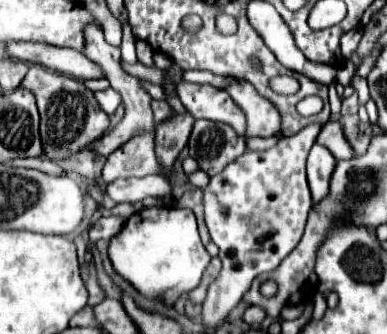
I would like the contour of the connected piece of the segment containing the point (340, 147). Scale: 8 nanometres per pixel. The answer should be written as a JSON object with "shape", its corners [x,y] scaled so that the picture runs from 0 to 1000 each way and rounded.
{"shape":[[[848,362],[848,368],[837,368],[817,422],[822,422],[827,434],[848,440],[853,458],[863,458],[868,476],[904,476],[904,470],[915,470],[915,452],[910,452],[910,440],[899,434],[899,422],[894,422],[894,410],[889,410],[889,392],[884,392],[884,374],[879,374],[873,362]]]}

